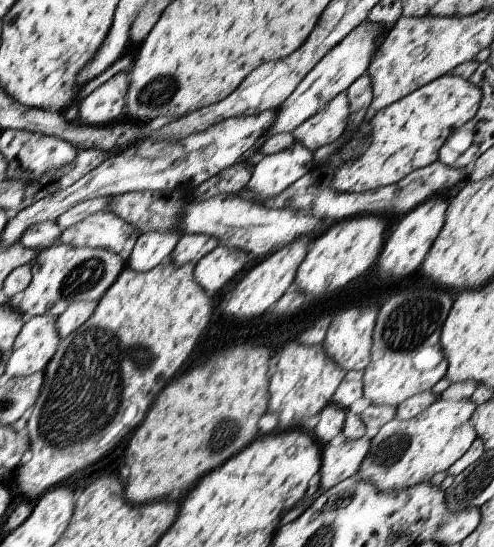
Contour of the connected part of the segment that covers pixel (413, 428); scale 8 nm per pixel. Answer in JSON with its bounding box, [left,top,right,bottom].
[357,398,477,492]

